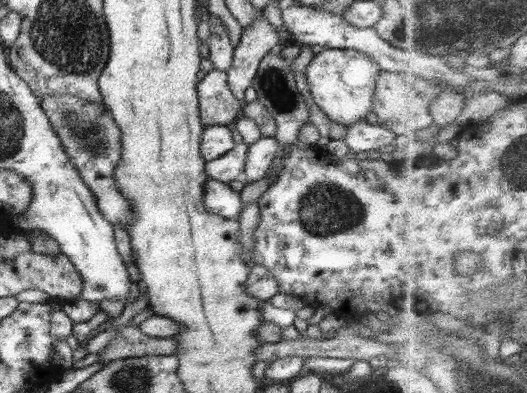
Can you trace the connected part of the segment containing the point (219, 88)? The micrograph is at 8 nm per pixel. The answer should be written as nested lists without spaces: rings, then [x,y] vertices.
[[[208,72],[197,85],[199,112],[202,125],[228,125],[238,118],[246,102],[235,98],[227,84],[226,72]]]

